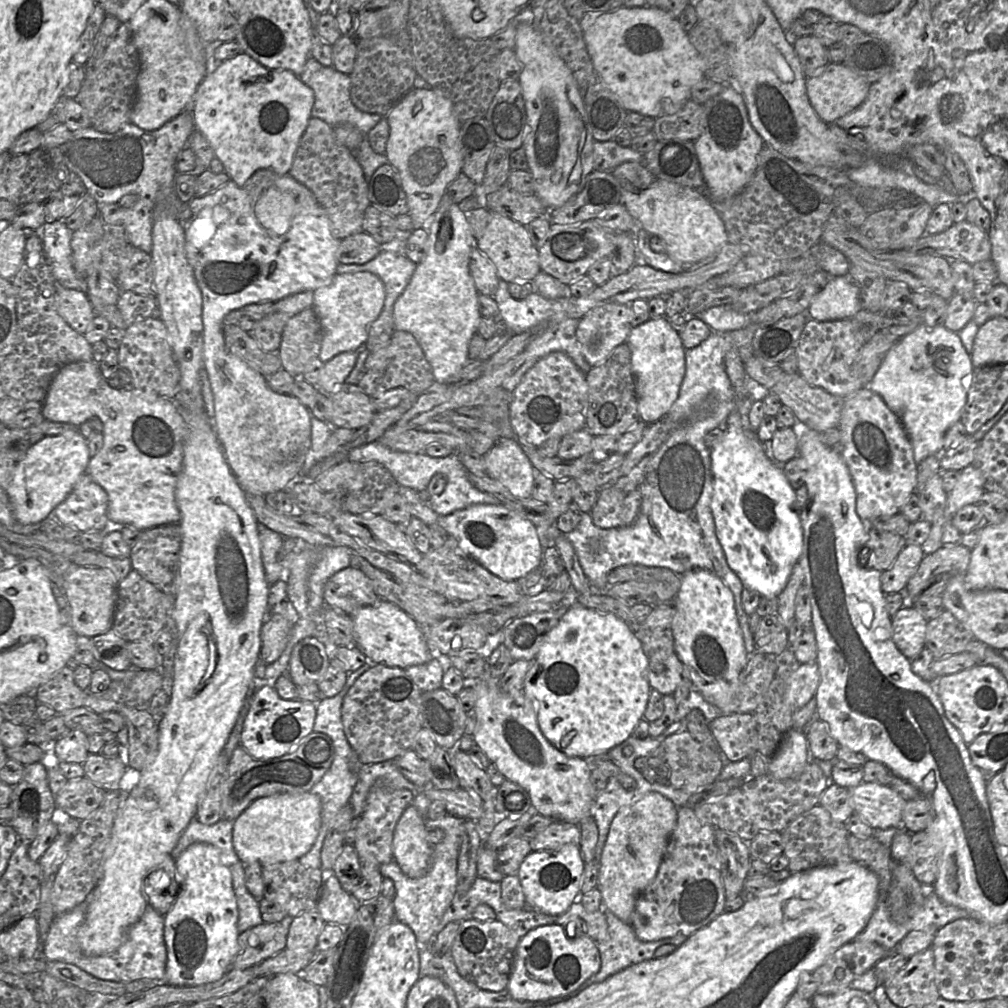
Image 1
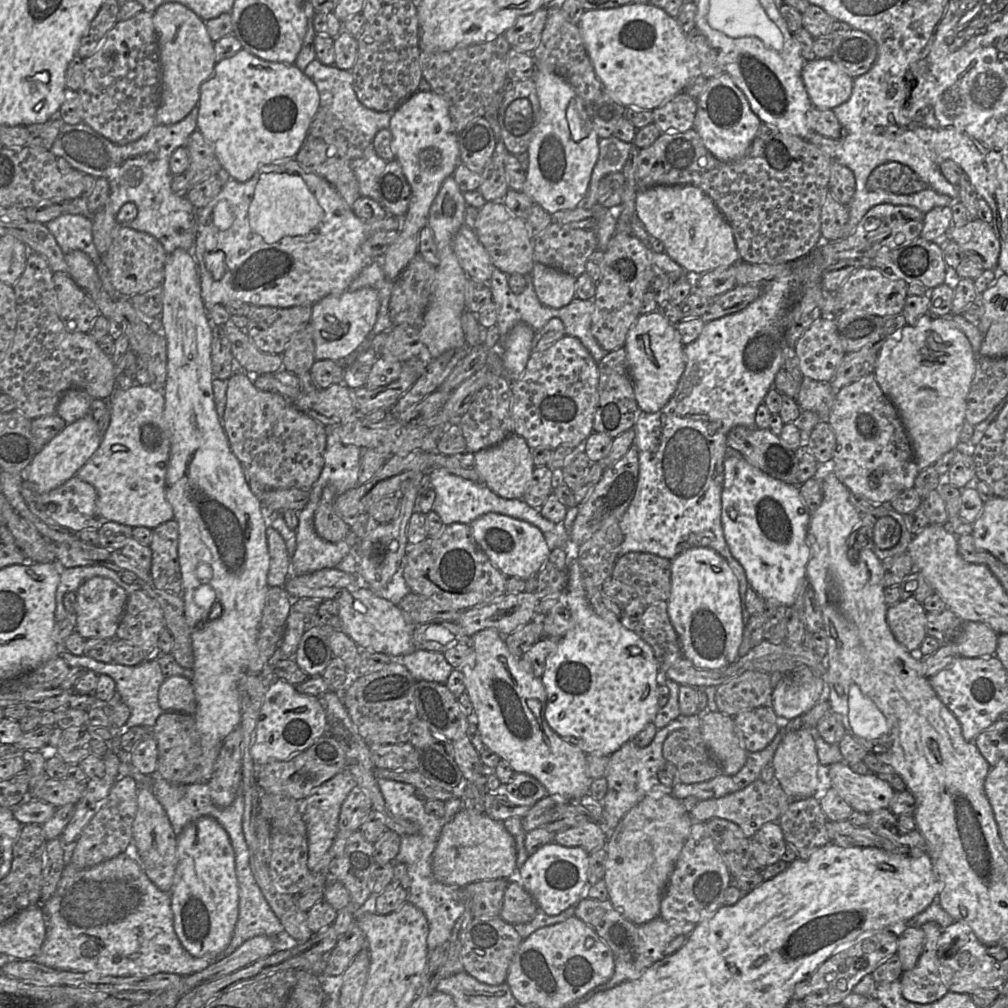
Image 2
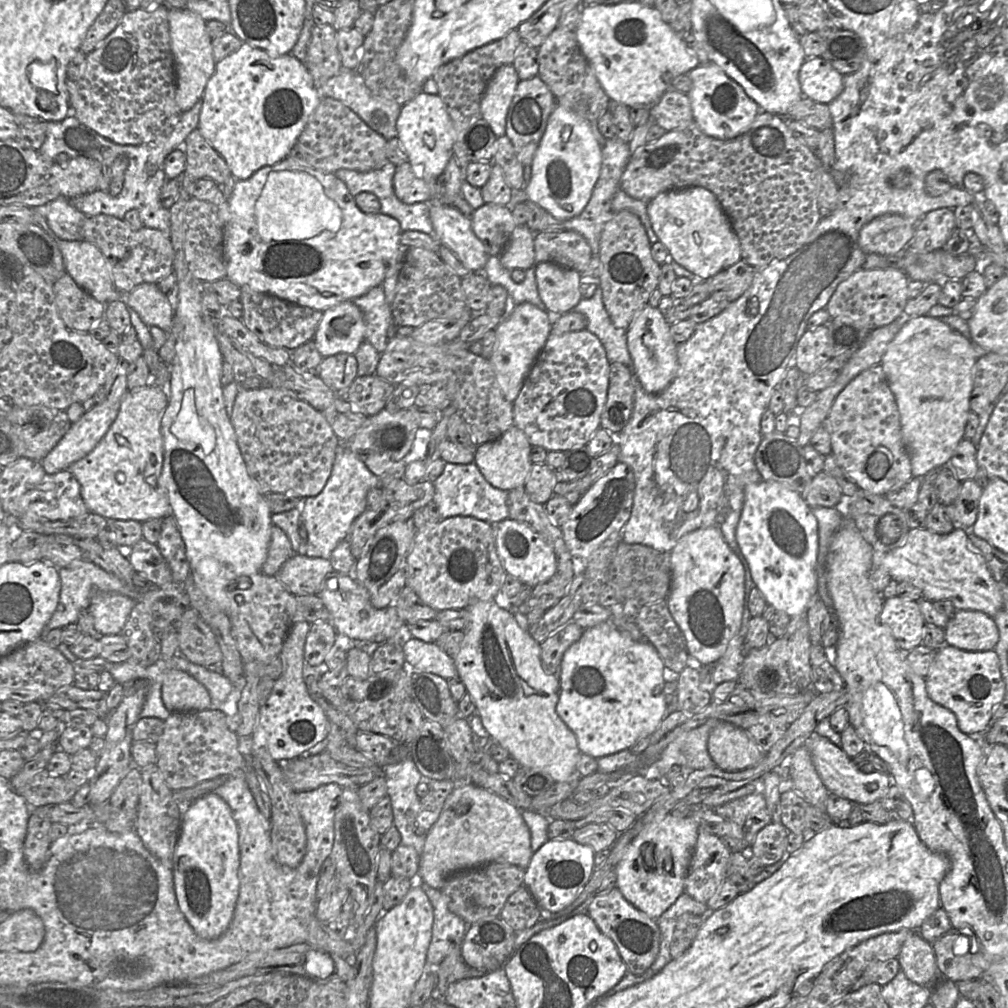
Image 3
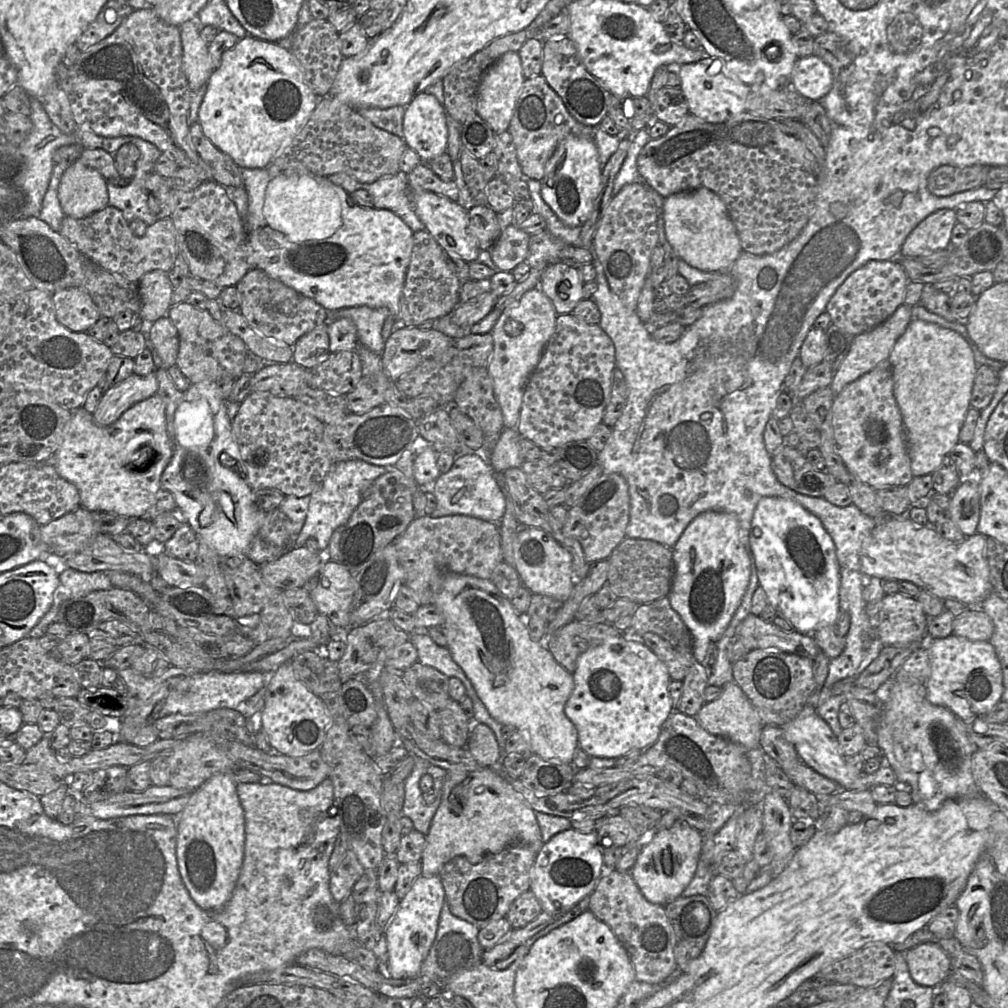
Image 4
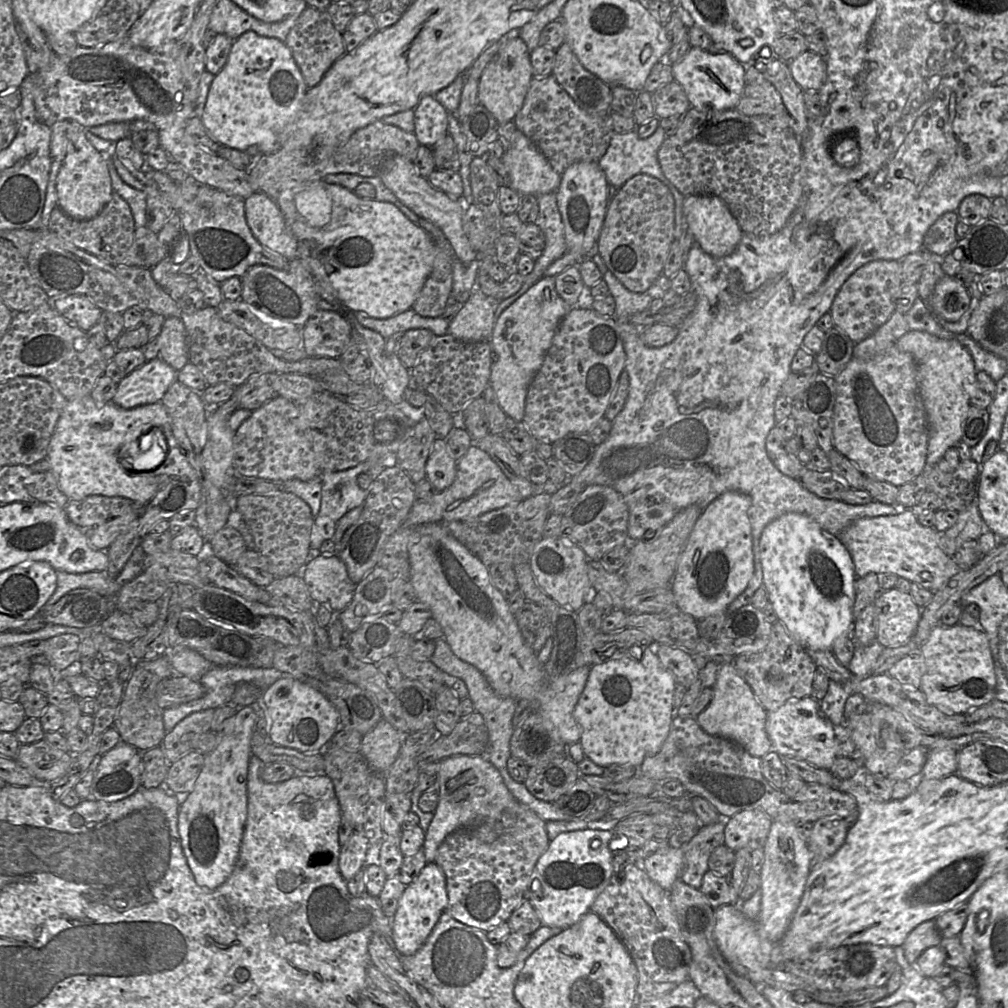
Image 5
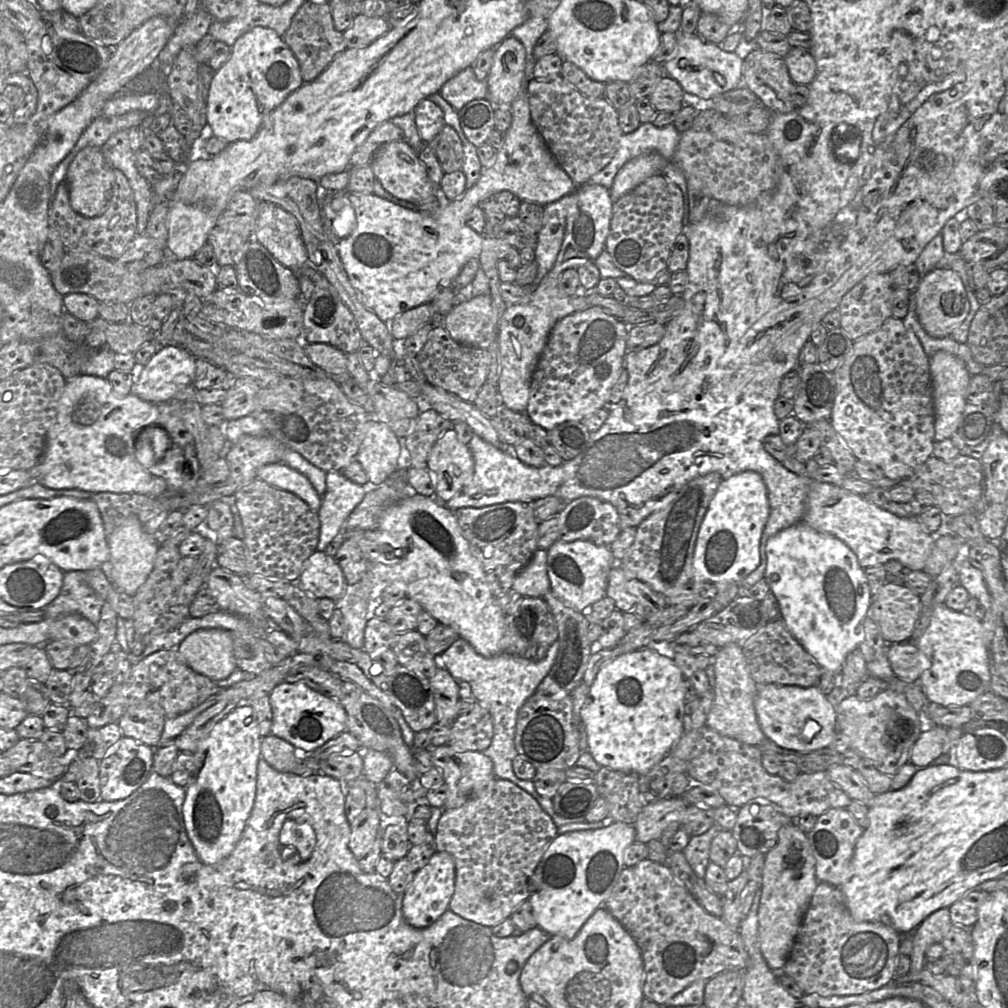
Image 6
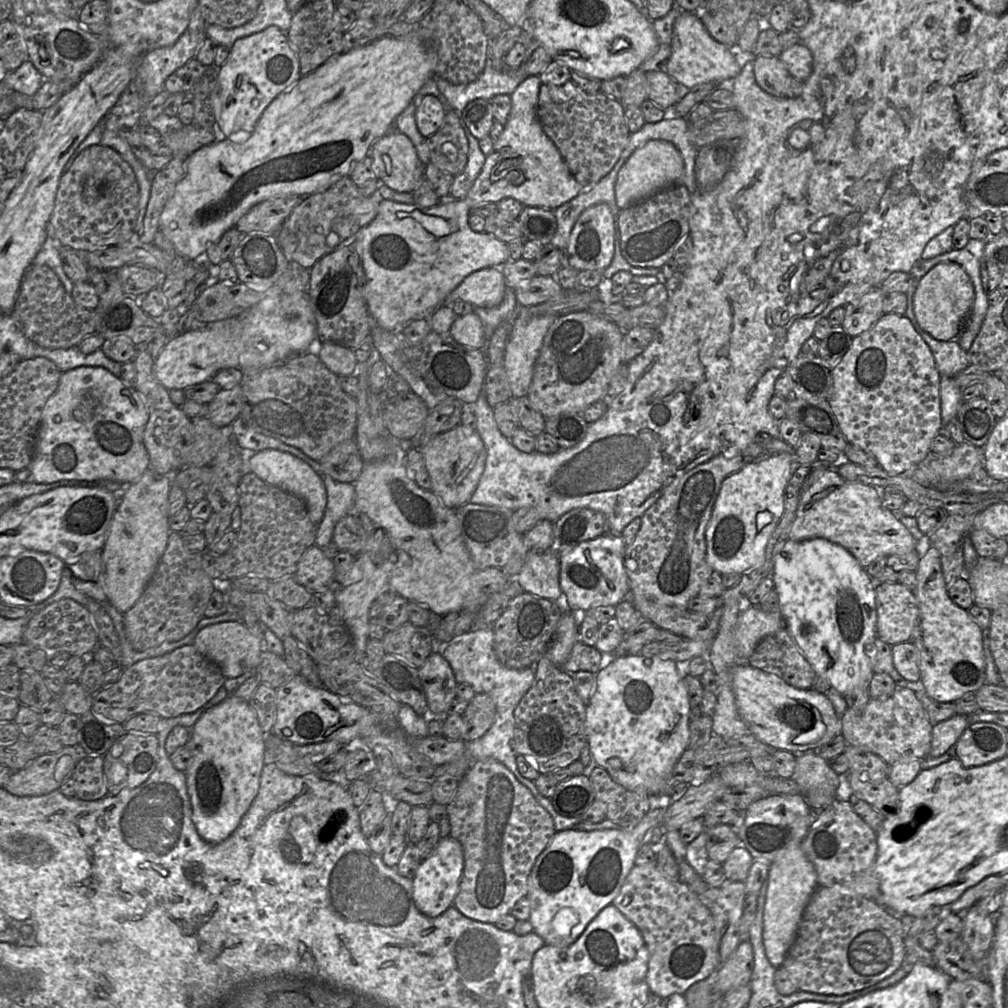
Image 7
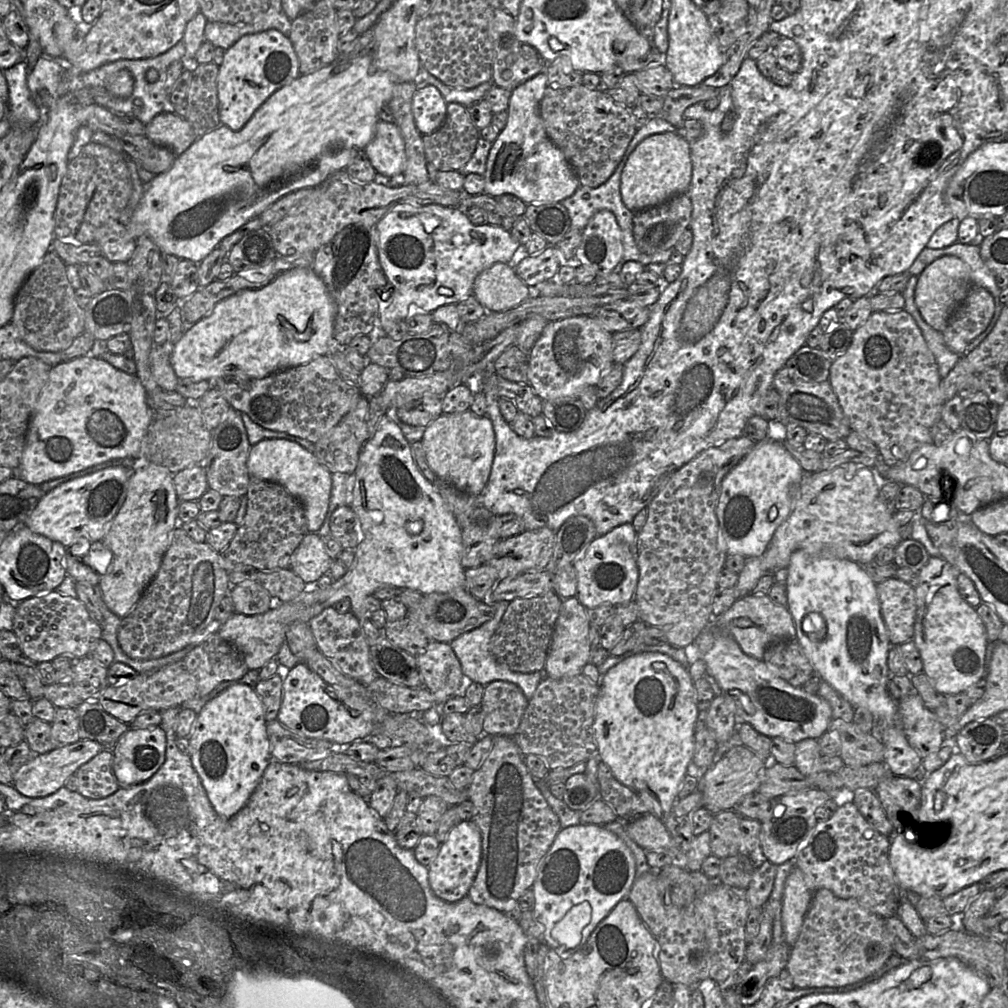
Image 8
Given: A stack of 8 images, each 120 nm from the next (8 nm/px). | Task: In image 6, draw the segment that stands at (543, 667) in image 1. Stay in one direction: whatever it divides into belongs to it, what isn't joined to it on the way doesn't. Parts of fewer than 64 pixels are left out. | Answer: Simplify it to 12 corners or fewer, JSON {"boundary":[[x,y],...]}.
{"boundary":[[641,648],[599,669],[587,751],[642,775],[684,732],[683,674]]}

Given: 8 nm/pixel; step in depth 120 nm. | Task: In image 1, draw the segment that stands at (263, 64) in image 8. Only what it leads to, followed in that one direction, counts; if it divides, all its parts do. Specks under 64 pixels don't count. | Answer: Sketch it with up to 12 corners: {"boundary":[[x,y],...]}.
{"boundary":[[242,52],[197,89],[230,180],[289,173],[314,92]]}

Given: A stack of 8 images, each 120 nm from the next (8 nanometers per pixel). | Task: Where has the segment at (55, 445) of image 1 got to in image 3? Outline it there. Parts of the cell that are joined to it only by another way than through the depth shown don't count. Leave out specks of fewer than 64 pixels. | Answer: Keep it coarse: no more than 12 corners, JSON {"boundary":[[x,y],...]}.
{"boundary":[[120,402],[85,412],[40,461],[66,470],[90,453],[115,421]]}

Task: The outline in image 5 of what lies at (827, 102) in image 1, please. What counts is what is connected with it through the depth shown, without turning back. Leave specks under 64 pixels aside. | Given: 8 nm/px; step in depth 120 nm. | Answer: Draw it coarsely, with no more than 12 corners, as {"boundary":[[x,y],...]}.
{"boundary":[[806,50],[789,62],[803,91],[826,81],[825,59]]}

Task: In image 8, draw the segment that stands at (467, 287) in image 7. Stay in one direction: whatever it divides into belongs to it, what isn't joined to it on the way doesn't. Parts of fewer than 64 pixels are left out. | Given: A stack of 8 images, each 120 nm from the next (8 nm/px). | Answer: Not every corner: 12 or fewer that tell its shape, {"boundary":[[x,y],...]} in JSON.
{"boundary":[[508,264],[475,278],[472,295],[486,312],[531,298],[531,288]]}

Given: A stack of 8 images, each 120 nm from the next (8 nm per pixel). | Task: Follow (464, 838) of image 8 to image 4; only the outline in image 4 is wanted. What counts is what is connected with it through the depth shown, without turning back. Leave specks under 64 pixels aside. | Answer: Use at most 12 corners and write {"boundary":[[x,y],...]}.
{"boundary":[[420,875],[385,930],[383,971],[420,974],[445,892]]}

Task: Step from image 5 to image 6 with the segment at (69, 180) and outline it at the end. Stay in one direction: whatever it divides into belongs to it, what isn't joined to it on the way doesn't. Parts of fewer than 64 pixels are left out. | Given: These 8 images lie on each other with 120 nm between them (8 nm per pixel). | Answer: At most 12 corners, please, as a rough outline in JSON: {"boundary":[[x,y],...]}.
{"boundary":[[86,146],[65,179],[73,210],[100,216],[110,201],[113,166]]}

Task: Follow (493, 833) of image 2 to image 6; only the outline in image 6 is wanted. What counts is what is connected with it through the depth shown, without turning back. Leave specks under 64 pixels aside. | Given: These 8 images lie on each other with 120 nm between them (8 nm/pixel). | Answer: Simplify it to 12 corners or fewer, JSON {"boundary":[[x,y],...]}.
{"boundary":[[447,744],[430,750],[447,784],[445,809],[494,780],[491,759]]}

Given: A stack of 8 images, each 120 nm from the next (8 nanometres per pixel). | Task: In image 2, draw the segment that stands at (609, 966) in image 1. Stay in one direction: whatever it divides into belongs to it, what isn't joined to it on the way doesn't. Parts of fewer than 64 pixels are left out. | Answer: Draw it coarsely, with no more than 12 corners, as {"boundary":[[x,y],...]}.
{"boundary":[[658,917],[637,926],[633,961],[615,957],[611,979],[591,992],[638,979],[669,942],[697,924]]}

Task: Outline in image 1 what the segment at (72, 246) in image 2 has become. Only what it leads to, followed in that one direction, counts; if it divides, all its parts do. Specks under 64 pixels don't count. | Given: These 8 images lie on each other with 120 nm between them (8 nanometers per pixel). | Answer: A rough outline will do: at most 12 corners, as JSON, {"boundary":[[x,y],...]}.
{"boundary":[[64,220],[40,229],[43,249],[58,285],[87,294],[73,266]]}

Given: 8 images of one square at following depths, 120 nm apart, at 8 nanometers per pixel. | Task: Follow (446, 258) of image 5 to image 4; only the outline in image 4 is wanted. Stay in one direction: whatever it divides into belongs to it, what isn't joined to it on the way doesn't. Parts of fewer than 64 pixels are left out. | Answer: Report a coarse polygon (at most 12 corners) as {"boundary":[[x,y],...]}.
{"boundary":[[423,229],[396,316],[418,327],[452,312],[460,280]]}

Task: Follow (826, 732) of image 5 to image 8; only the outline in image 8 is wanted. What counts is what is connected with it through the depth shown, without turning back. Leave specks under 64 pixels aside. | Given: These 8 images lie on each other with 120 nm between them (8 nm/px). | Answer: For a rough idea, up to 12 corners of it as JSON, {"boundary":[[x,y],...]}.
{"boundary":[[727,634],[702,653],[740,722],[797,744],[832,709]]}

